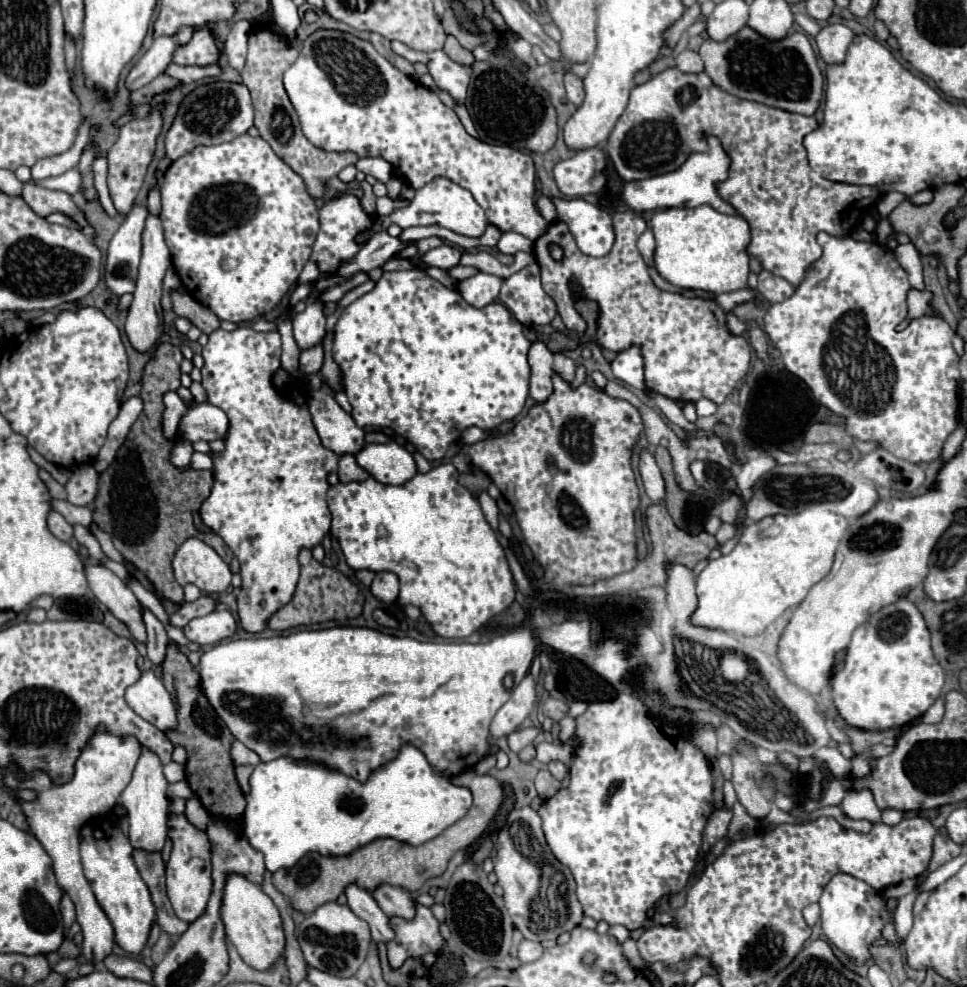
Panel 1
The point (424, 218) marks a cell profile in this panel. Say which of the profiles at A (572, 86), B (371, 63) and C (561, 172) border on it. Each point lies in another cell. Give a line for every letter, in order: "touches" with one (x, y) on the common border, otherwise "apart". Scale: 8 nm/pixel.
A: apart
B: touches (461, 187)
C: apart

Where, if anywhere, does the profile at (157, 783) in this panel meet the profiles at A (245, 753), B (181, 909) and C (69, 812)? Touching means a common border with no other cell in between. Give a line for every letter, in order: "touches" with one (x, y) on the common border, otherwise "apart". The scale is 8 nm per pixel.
A: apart
B: touches (166, 824)
C: touches (131, 774)

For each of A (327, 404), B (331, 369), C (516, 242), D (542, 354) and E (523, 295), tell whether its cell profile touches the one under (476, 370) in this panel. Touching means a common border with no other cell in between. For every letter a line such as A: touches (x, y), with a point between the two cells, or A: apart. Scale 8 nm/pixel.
A: touches (355, 422)
B: touches (335, 361)
C: apart
D: touches (529, 369)
E: touches (510, 312)

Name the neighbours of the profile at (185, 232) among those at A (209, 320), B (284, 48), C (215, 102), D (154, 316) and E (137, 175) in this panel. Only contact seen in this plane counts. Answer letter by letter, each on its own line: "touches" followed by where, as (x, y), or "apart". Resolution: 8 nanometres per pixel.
A: touches (204, 305)
B: touches (289, 167)
C: touches (208, 145)
D: touches (162, 225)
E: apart

